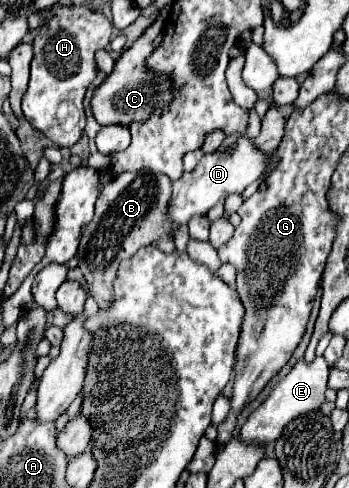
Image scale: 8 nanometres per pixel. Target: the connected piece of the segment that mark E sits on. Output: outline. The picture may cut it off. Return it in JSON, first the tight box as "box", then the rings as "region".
{"box":[240,356,328,444],"region":[[[316,356],[312,362],[306,362],[300,358],[292,370],[272,388],[270,396],[256,408],[246,424],[240,430],[240,438],[254,442],[254,444],[268,444],[276,442],[278,436],[282,436],[282,428],[296,416],[304,416],[306,412],[316,412],[324,404],[324,392],[326,392],[326,382],[328,382],[328,364],[322,356]]]}

